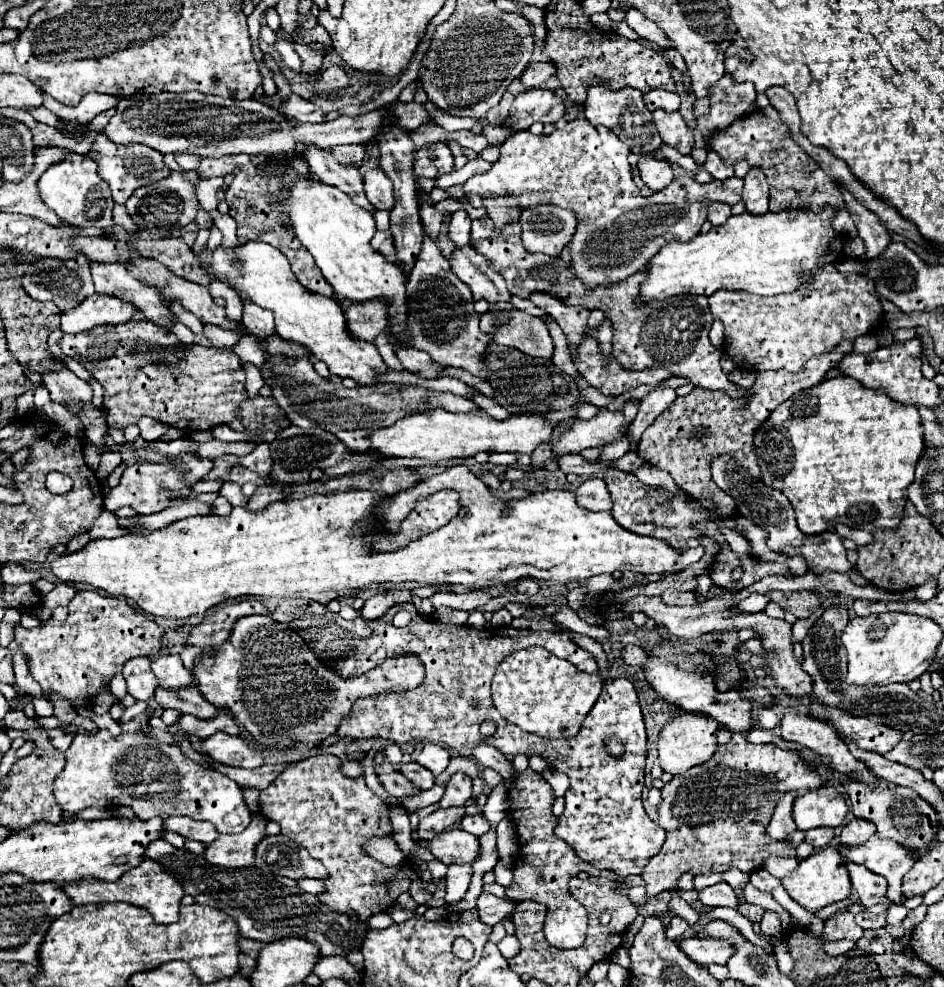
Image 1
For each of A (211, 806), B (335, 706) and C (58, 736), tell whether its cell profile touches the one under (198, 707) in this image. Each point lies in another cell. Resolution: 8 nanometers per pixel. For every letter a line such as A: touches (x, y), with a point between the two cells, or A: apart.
A: apart
B: touches (206, 698)
C: apart

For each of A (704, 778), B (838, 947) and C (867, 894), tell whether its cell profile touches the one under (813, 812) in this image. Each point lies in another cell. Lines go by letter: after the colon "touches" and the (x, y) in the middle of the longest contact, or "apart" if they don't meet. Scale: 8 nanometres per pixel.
A: touches (809, 790)
B: apart
C: apart

